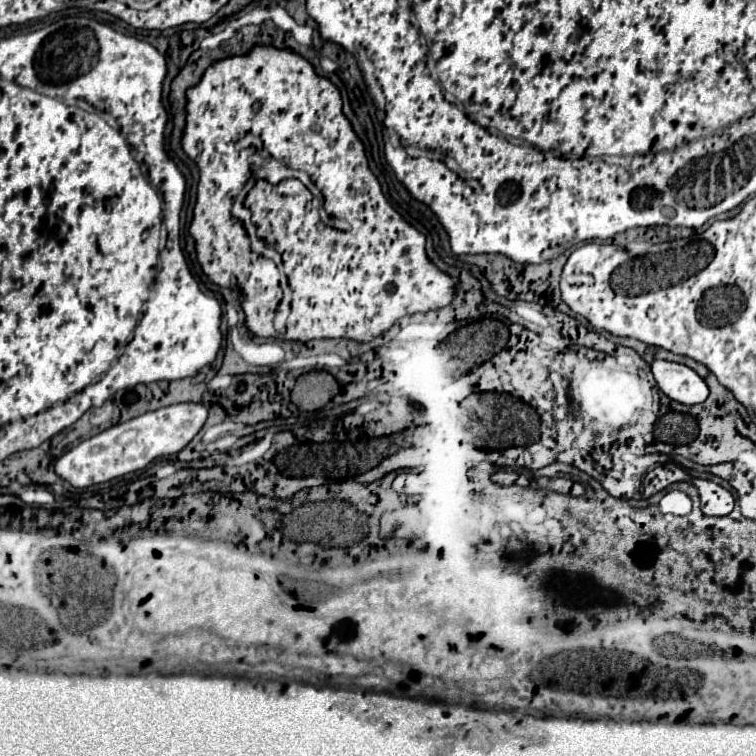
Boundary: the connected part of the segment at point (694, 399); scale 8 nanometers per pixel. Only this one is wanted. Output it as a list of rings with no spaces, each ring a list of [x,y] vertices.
[[[655,360],[651,364],[657,386],[665,396],[681,404],[701,404],[709,396],[705,380],[685,364]]]

